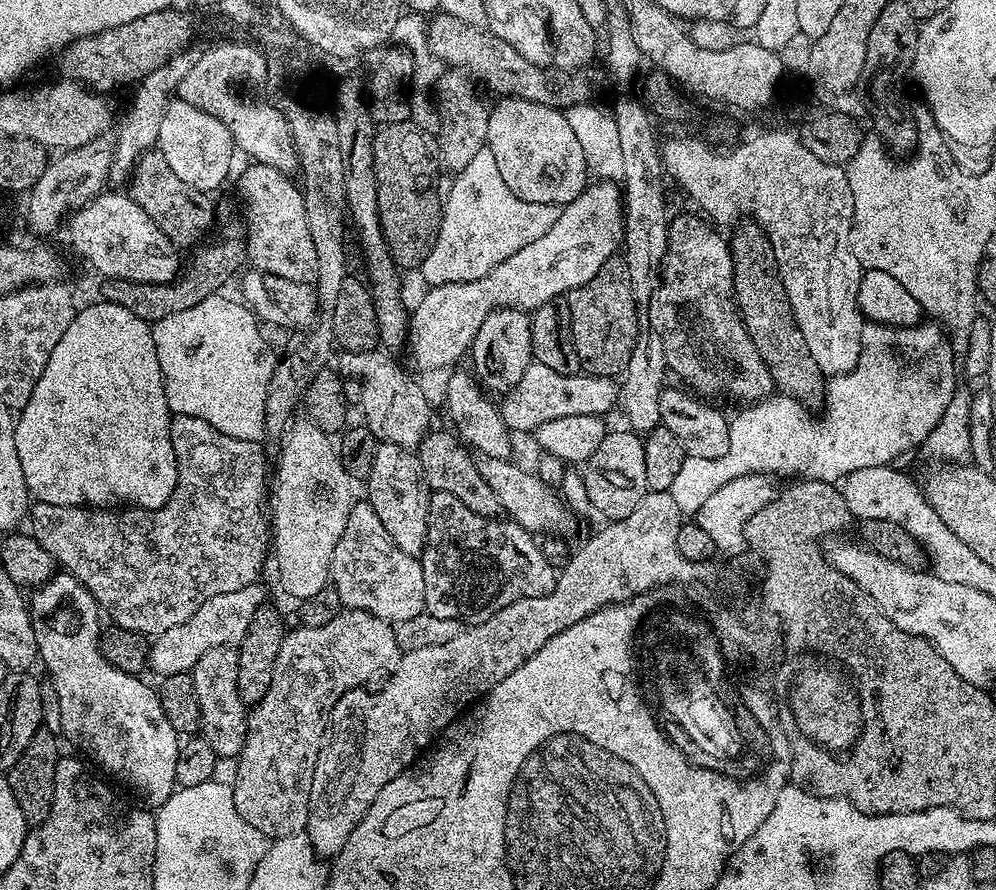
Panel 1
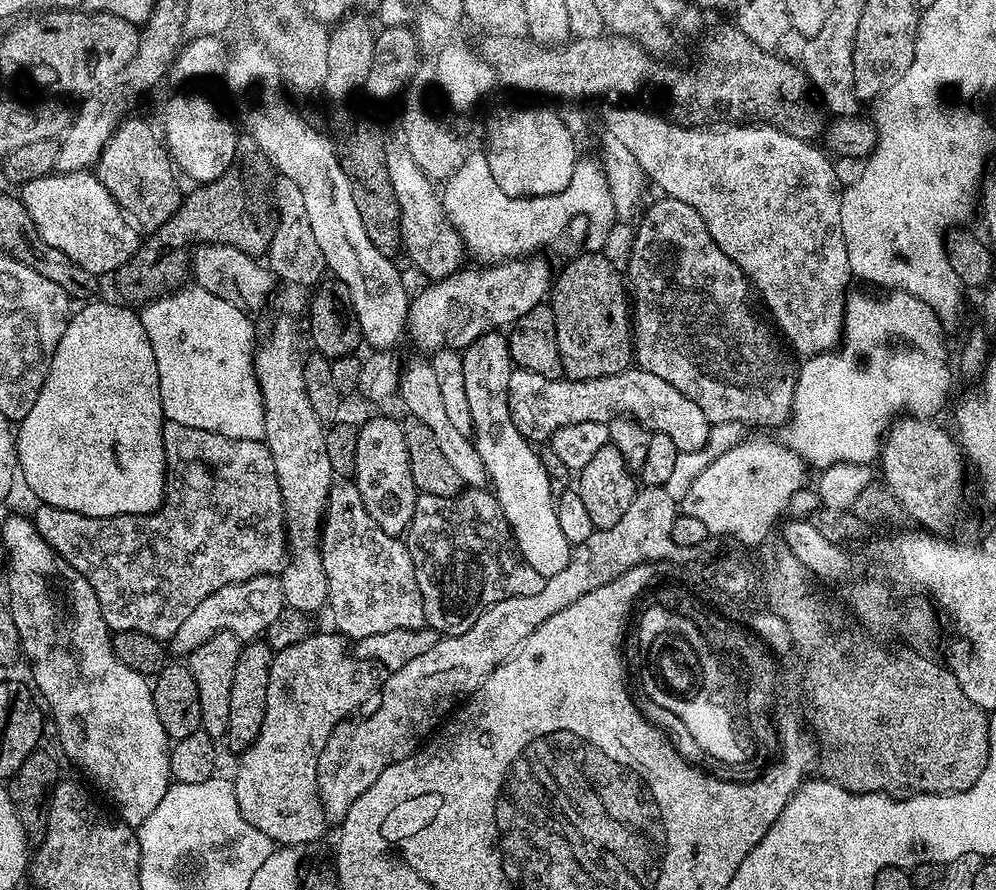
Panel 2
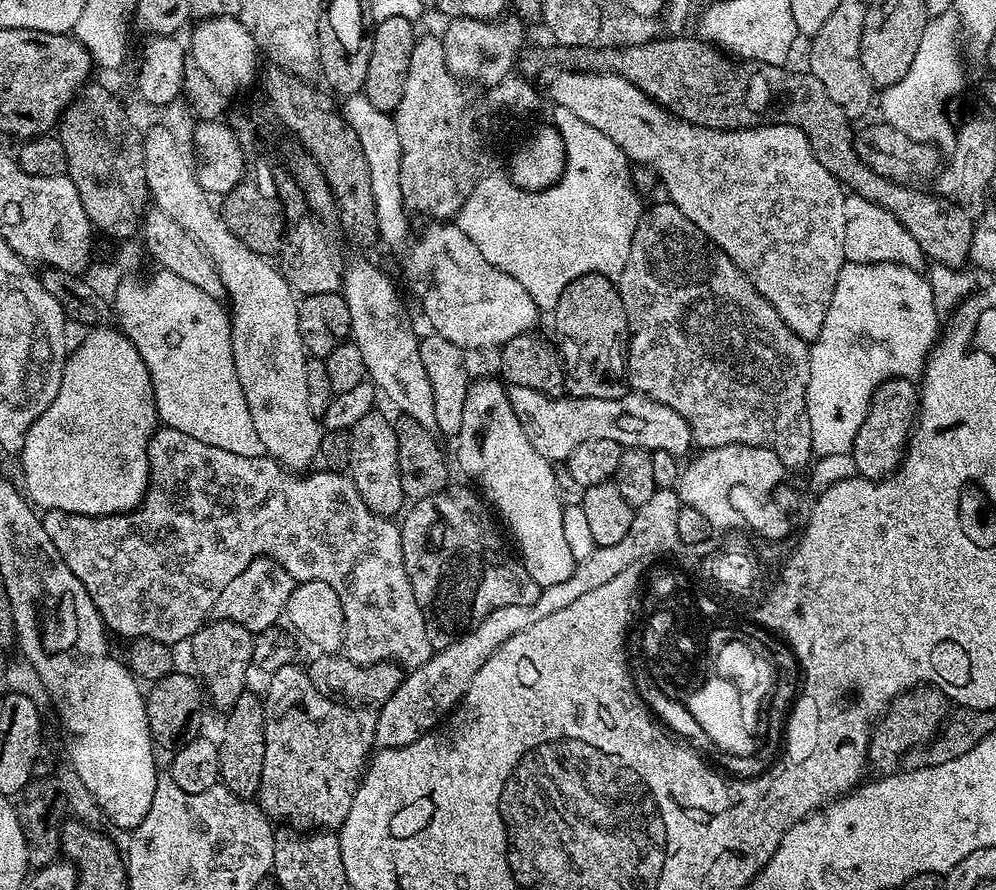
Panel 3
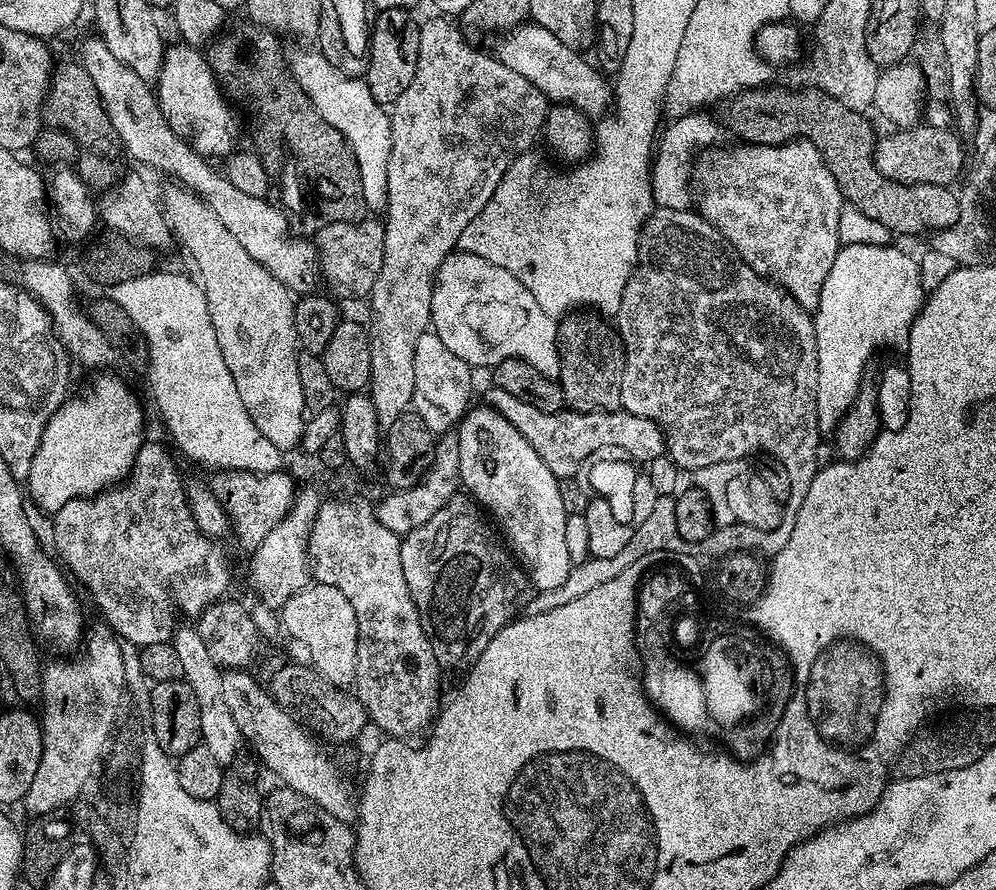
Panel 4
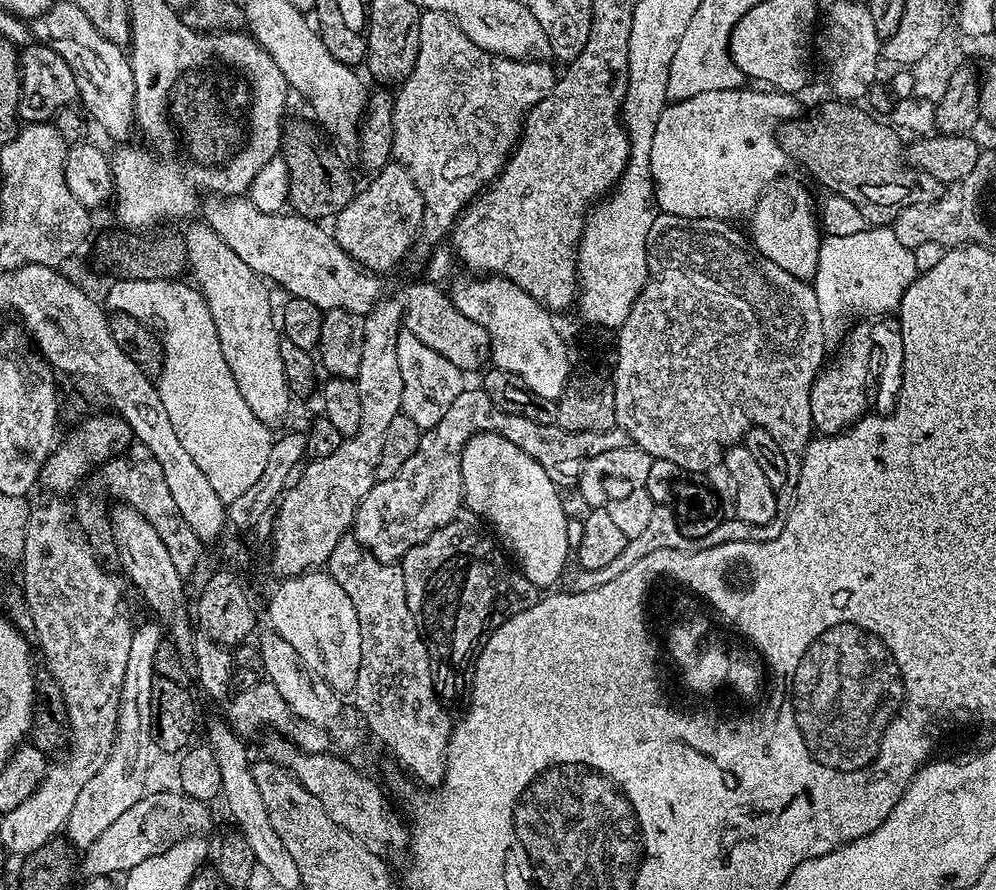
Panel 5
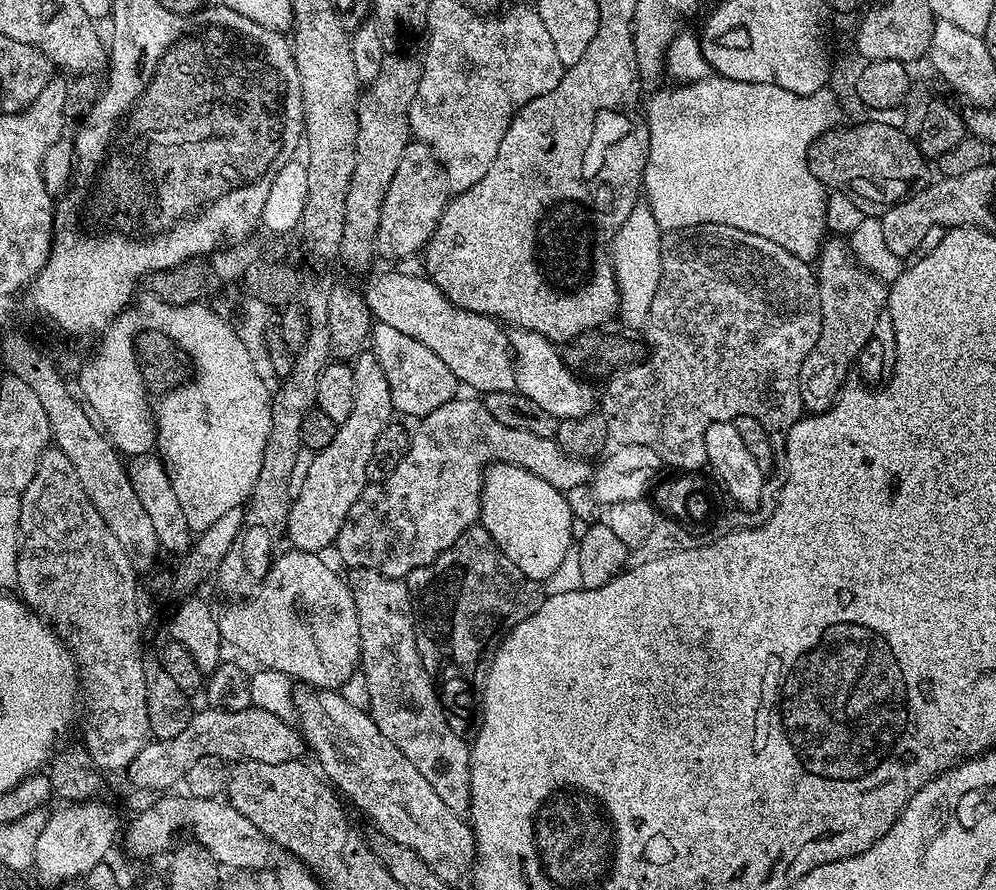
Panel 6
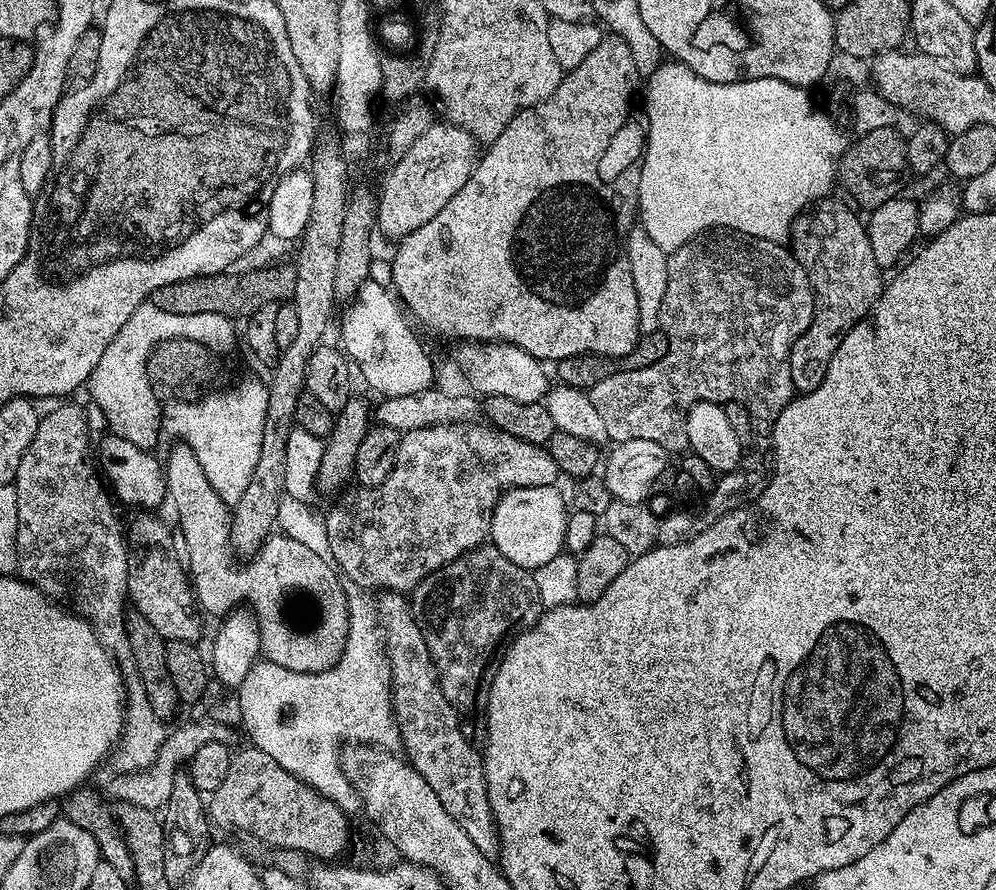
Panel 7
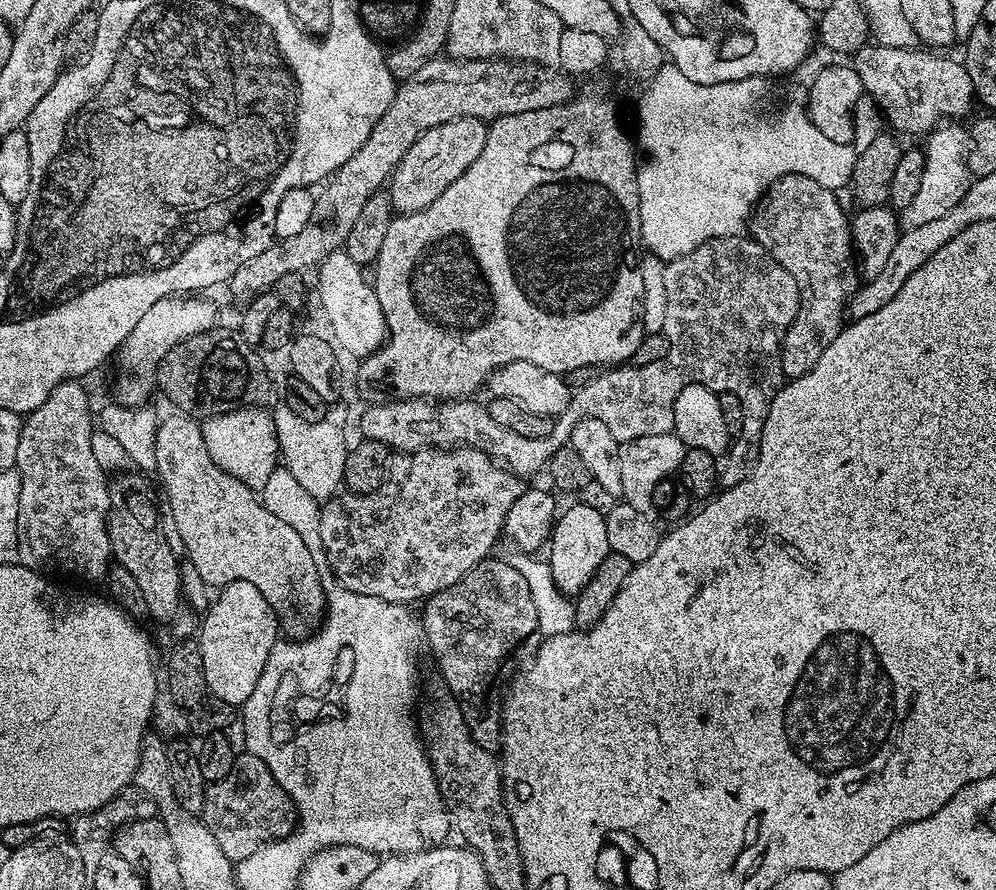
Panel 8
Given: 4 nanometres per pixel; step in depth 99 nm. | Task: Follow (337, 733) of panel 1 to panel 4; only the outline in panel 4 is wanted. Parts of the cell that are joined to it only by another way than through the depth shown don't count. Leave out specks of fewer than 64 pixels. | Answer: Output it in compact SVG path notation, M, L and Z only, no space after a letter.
M657 496L654 511L646 518L646 522L635 525L630 542L615 558L589 558L581 564L573 564L570 574L566 574L566 582L562 586L554 586L554 590L537 591L526 609L527 615L537 616L546 610L554 610L557 606L566 606L566 602L574 602L574 598L582 598L582 594L590 594L598 586L610 582L610 578L618 578L626 566L638 562L646 554L655 552L686 552L690 545L678 534L678 525L674 523L675 499L671 496Z

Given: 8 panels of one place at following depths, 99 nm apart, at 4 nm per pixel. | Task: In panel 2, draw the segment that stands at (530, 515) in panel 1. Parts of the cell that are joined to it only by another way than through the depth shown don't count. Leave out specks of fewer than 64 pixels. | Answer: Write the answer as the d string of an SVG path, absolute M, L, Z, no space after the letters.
M427 359L416 360L408 369L405 367L401 371L399 398L408 407L407 415L418 418L418 422L422 422L422 426L428 427L434 433L434 440L438 442L438 448L449 459L450 466L454 466L458 478L462 478L464 485L468 488L487 489L490 484L488 471L482 458L478 458L478 450L473 437L469 433L458 430L458 426L454 426L454 422L450 418L450 410L446 410L446 406L442 402L442 390L438 386L434 366Z

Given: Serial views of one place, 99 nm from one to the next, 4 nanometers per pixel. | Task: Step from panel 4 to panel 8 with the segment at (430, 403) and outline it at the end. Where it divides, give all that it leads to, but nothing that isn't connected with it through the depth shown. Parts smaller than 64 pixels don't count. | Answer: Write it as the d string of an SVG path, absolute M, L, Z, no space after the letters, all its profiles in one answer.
M346 250L332 252L328 257L318 265L316 276L316 288L314 284L314 292L320 295L320 304L324 307L324 316L328 319L328 324L332 327L331 339L335 341L341 349L345 348L350 355L355 358L363 358L371 352L383 346L386 343L386 329L384 326L384 315L382 314L382 306L378 306L378 294L375 287L364 277L365 269L361 265L356 264L350 254Z

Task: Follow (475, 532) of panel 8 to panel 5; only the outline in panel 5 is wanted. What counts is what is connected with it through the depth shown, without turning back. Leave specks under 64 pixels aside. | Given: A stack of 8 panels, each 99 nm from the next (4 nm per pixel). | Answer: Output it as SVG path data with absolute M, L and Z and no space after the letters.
M465 387L454 402L450 402L450 410L442 414L442 418L432 428L423 429L420 433L418 450L410 454L410 459L402 465L402 470L389 480L377 480L372 485L371 490L362 498L362 502L356 511L356 517L352 519L351 535L355 536L357 542L374 558L378 558L384 564L395 564L414 546L426 542L432 534L442 526L446 526L461 511L464 502L464 483L462 482L462 470L460 469L460 455L466 446L466 442L479 432L497 432L502 438L514 442L518 450L526 450L546 474L561 489L575 489L577 487L581 469L577 467L578 462L585 462L594 458L598 454L603 454L608 450L618 450L619 447L629 447L628 435L622 429L614 427L605 432L567 432L559 424L539 424L530 422L530 418L522 418L518 414L506 414L485 394L483 387Z

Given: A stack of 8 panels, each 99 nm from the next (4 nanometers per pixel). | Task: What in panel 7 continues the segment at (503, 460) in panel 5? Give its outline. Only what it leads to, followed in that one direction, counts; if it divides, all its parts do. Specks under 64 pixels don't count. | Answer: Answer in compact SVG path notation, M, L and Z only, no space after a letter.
M556 486L509 488L491 508L490 543L493 548L506 554L514 566L535 570L565 551L564 539L570 508L566 496L558 489Z

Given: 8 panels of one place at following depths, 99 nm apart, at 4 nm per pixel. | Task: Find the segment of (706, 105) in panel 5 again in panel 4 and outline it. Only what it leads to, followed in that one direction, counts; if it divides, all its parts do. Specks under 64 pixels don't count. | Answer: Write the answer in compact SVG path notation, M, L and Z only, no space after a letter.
M704 110L690 112L682 118L672 120L669 128L663 129L655 145L652 162L652 198L656 208L685 210L691 205L688 204L691 200L693 203L694 192L690 187L690 177L694 172L694 157L701 150L707 150L721 143L721 125L718 120L716 125L715 118L707 116L706 113Z

